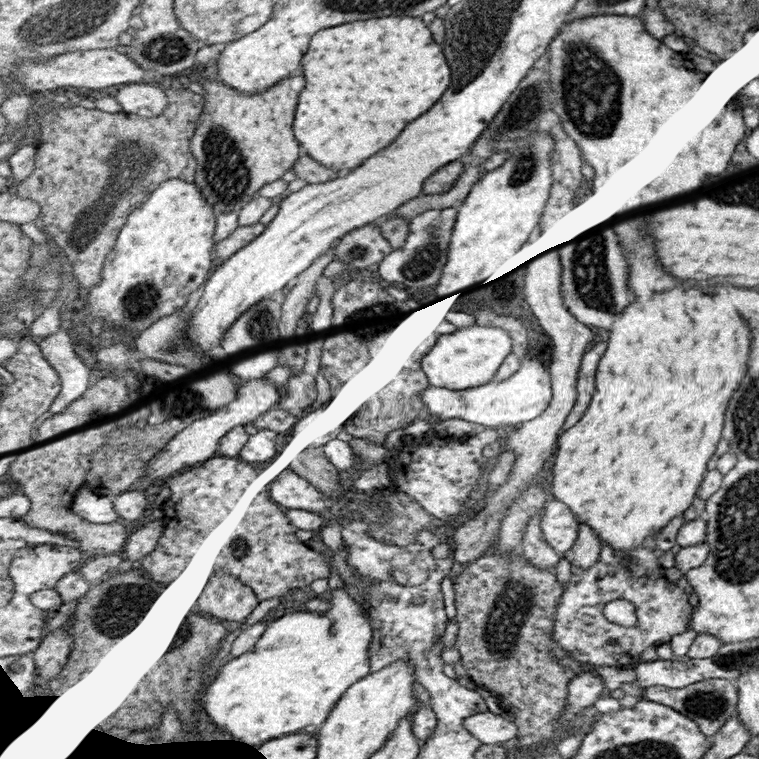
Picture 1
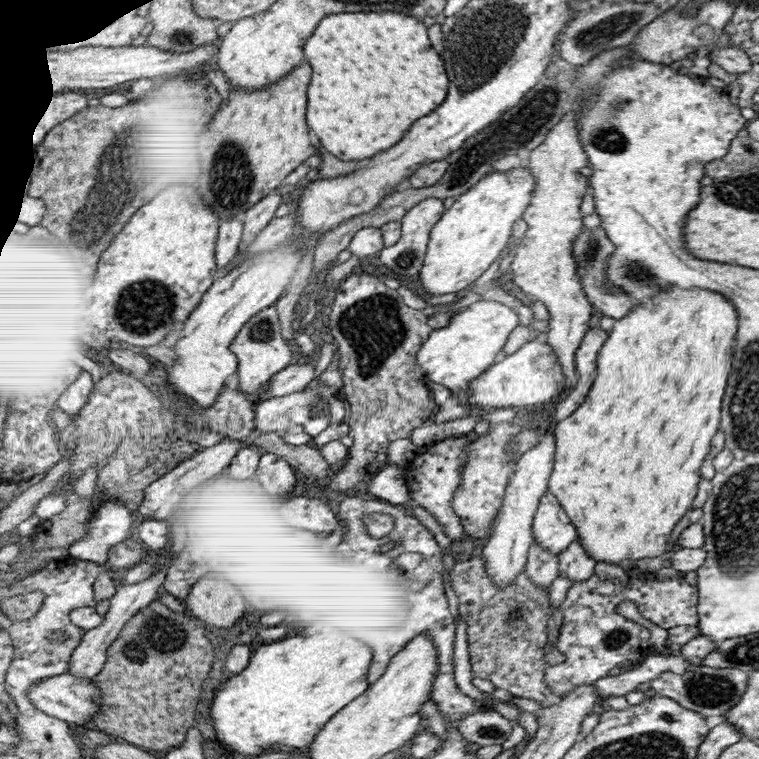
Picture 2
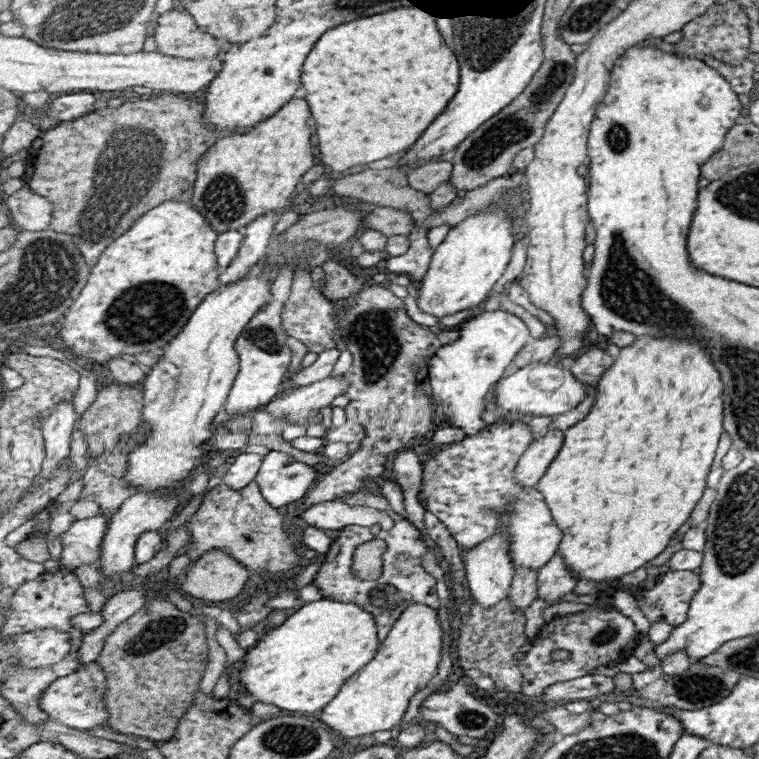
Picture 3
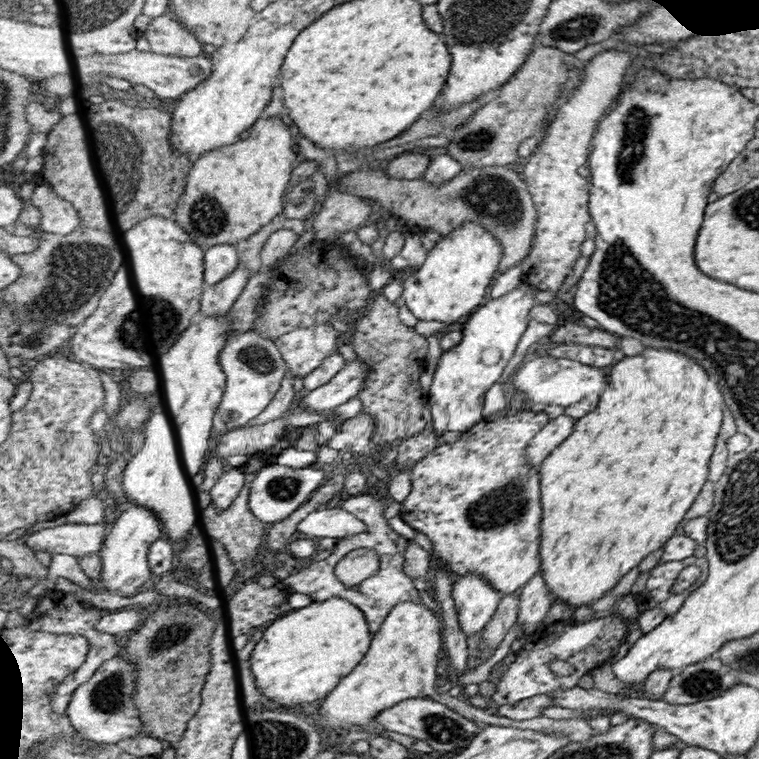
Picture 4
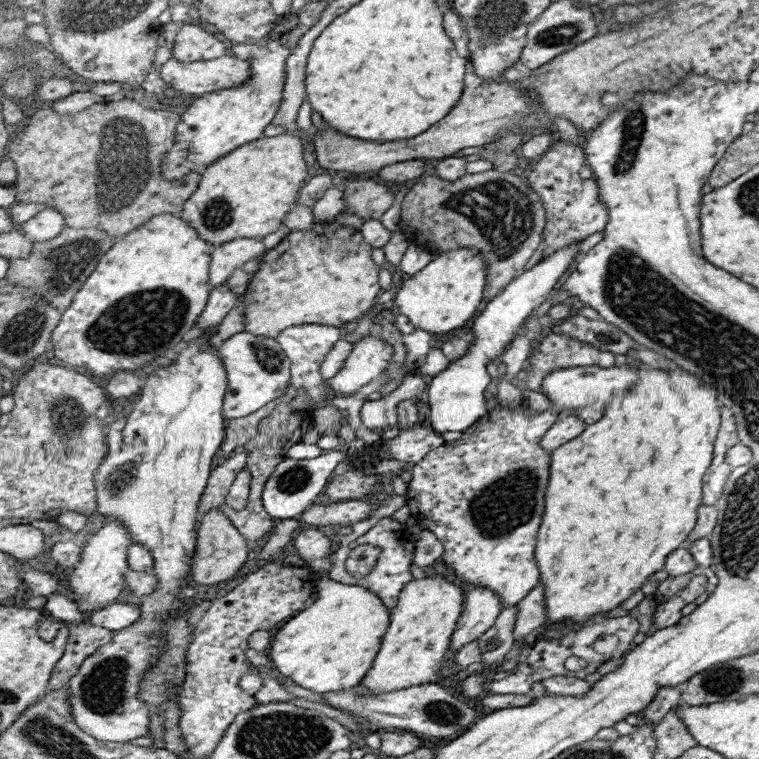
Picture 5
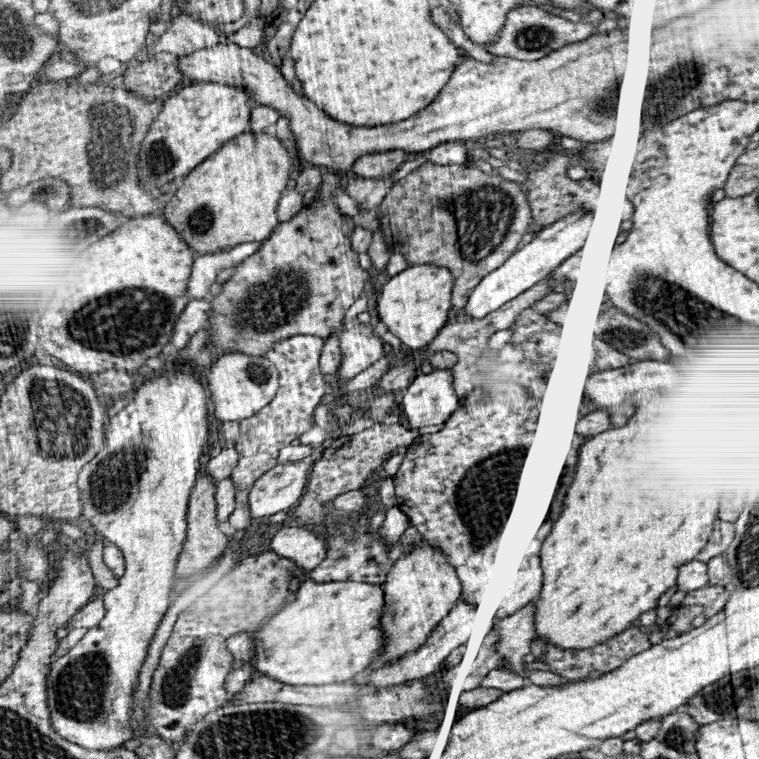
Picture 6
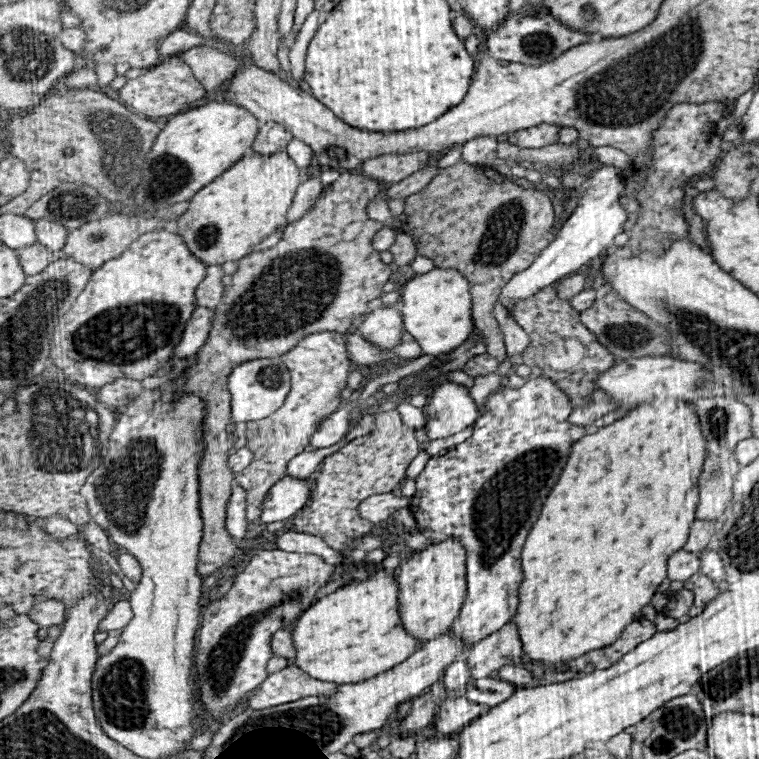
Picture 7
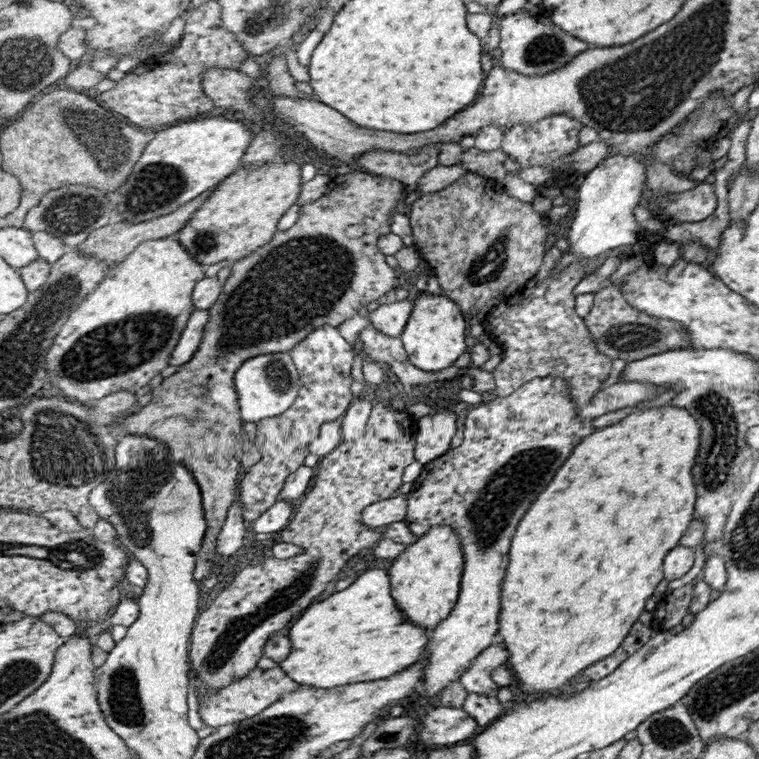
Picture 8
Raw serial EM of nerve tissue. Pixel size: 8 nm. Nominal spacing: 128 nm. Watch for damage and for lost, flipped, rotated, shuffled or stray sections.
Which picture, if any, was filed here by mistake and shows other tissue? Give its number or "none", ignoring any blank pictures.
none

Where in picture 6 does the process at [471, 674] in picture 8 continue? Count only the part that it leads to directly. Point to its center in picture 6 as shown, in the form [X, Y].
[516, 633]

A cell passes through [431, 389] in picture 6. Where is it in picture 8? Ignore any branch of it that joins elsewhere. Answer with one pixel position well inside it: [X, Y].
[435, 433]

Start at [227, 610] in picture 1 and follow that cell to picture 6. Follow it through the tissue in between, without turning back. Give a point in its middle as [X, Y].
[204, 544]

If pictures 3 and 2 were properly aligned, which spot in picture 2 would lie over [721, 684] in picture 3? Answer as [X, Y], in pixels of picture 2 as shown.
[739, 683]

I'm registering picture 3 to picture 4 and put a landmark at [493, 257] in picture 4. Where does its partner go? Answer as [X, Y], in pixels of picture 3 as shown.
[493, 262]

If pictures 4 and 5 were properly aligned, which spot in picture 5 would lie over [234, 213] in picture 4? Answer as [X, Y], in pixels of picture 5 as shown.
[247, 204]

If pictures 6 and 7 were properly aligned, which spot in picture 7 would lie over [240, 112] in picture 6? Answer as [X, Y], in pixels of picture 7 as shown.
[254, 125]

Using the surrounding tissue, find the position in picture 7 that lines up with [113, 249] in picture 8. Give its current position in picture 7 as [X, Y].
[117, 241]

